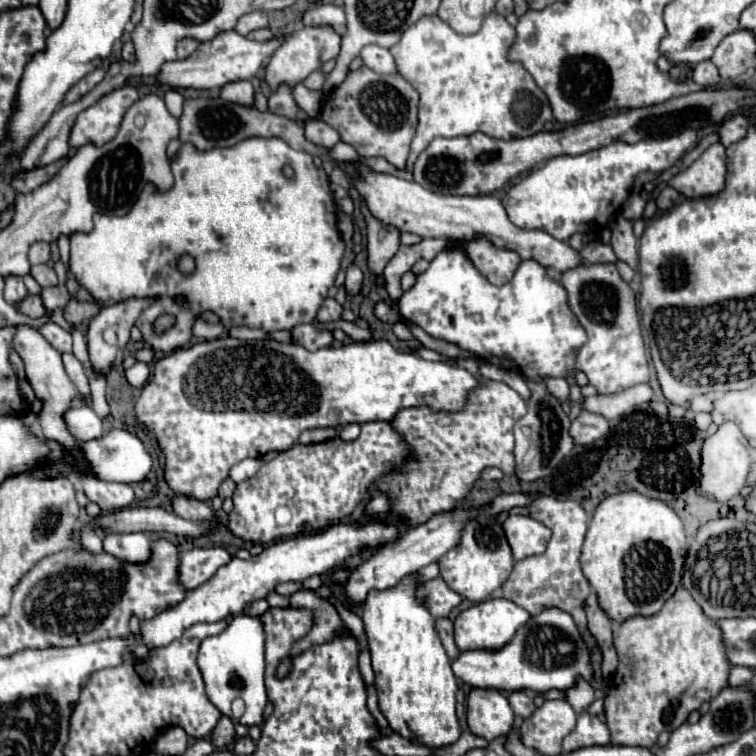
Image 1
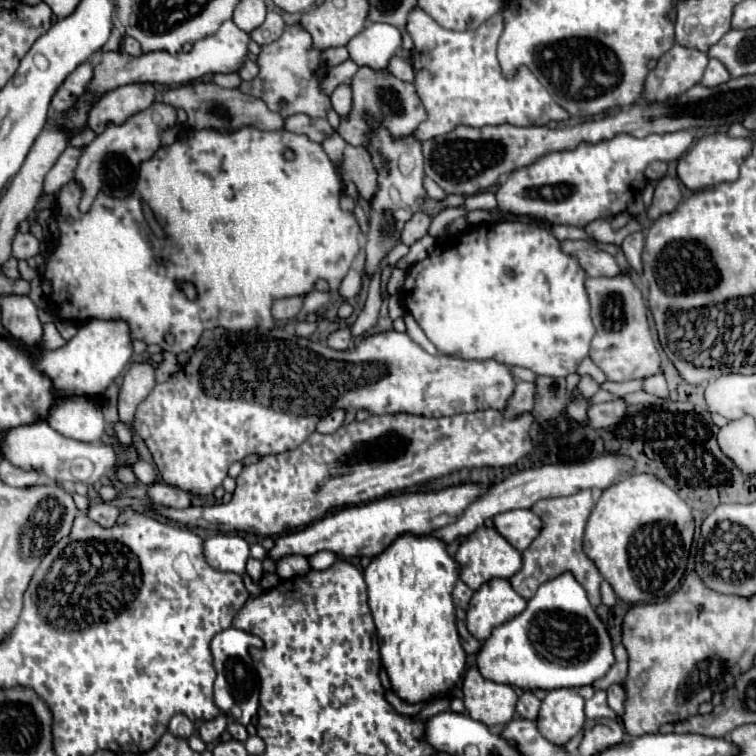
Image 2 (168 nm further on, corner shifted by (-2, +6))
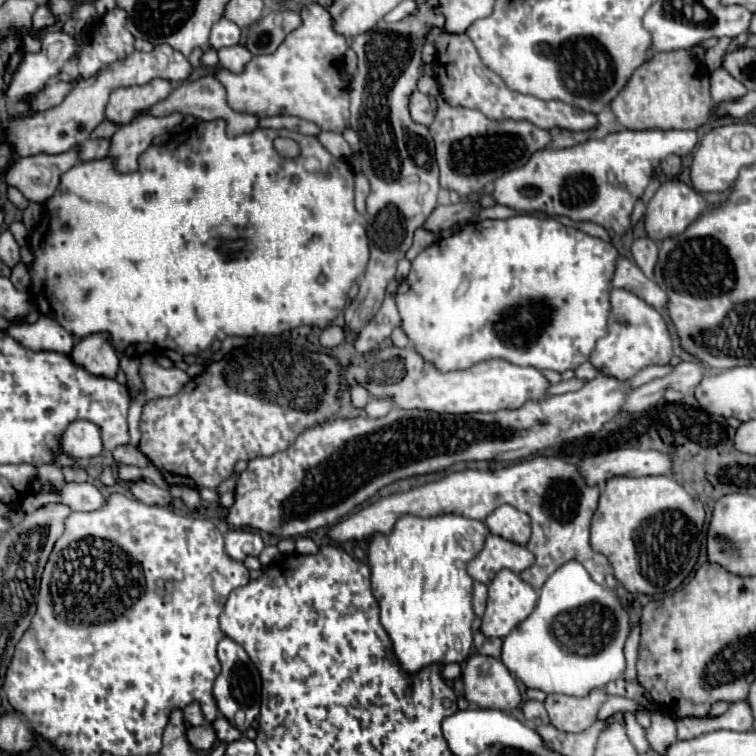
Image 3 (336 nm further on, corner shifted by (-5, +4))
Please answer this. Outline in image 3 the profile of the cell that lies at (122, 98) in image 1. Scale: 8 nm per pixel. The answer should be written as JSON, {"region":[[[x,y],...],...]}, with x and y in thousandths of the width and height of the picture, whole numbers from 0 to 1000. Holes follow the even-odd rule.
{"region":[[[202,104],[197,112],[179,112],[179,115],[165,115],[155,118],[147,123],[144,136],[142,136],[142,157],[168,165],[184,147],[197,144],[200,139],[210,136],[226,123],[226,110],[218,104]]]}

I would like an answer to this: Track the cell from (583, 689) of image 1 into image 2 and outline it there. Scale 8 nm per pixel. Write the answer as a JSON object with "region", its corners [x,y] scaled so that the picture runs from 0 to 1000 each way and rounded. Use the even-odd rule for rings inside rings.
{"region":[[[788,914],[783,925],[775,927],[775,948],[780,951],[794,951],[794,948],[807,948],[807,951],[815,951],[815,943],[810,938],[804,938],[802,933],[802,914]]]}

